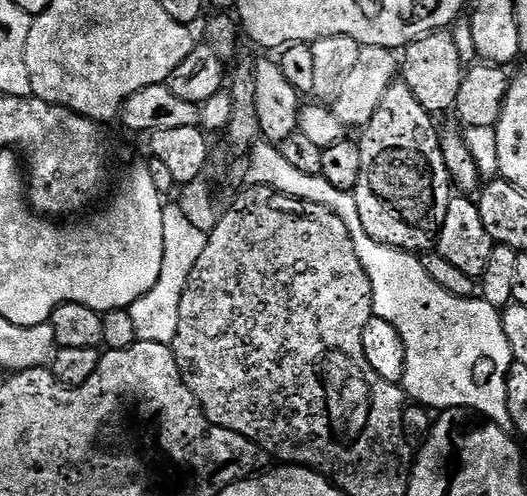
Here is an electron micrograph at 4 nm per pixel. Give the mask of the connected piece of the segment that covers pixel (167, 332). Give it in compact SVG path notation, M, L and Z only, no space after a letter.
M186 223L179 224L167 224L164 231L166 254L160 267L160 279L156 279L156 287L136 299L136 303L129 308L132 323L136 323L139 341L171 346L176 339L176 327L180 323L180 299L192 275L192 267L196 267L196 259L200 259L200 251L204 251L207 238L203 230L193 229Z

